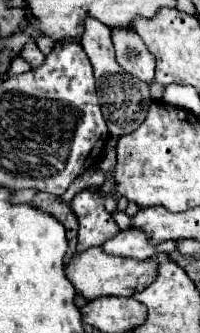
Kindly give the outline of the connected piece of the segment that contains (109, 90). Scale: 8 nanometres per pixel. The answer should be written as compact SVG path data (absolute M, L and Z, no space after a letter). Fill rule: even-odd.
M93 17L85 19L85 33L81 37L81 47L85 49L87 57L91 59L91 65L93 65L93 71L95 71L95 81L97 81L99 103L103 105L101 111L103 111L103 117L109 125L109 131L111 131L113 139L119 139L121 135L133 133L141 125L141 121L145 121L147 109L153 103L153 99L149 95L149 85L135 79L127 71L121 71L121 67L115 61L111 31L101 21L97 21ZM109 105L115 105L115 107L109 107Z

